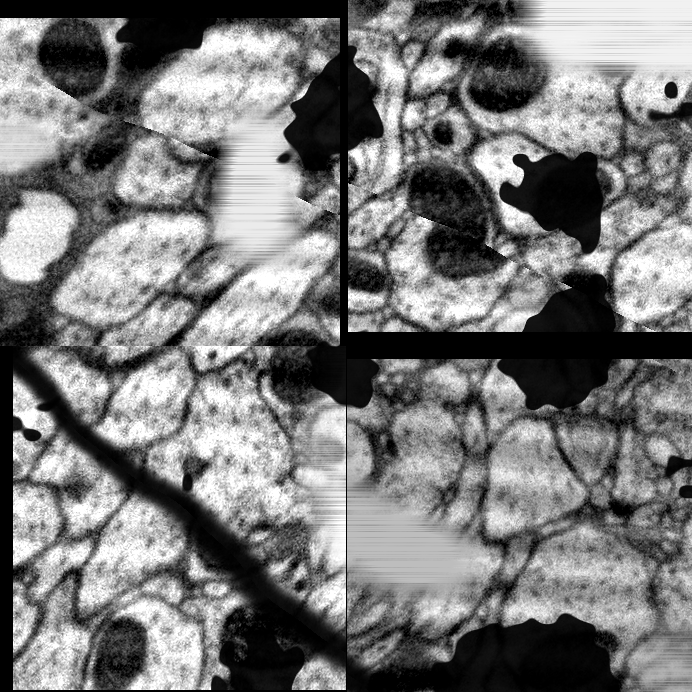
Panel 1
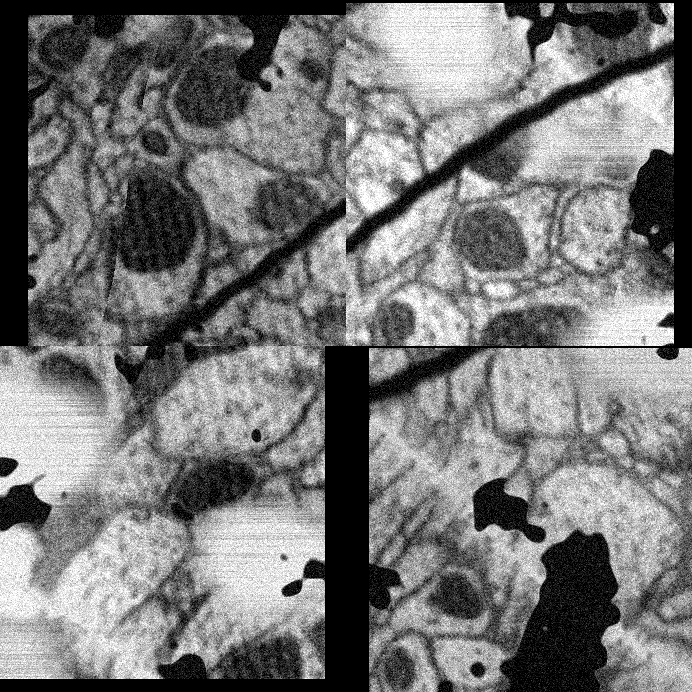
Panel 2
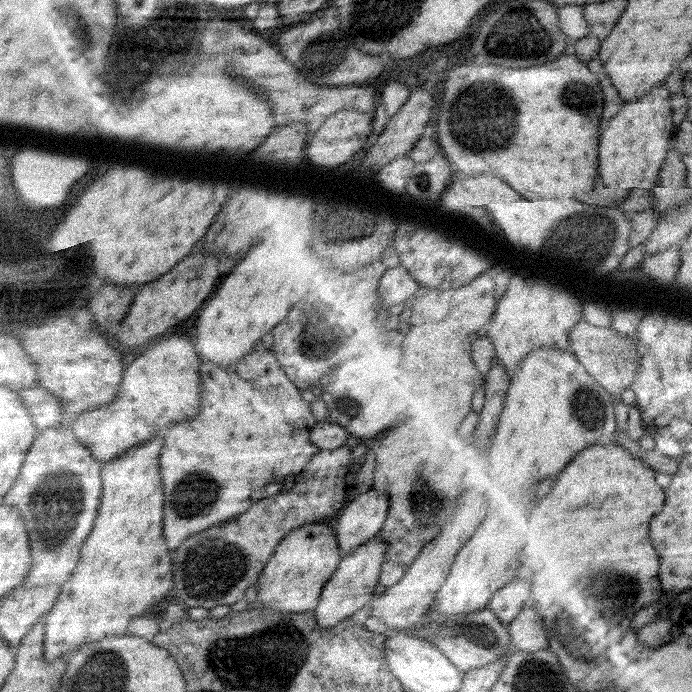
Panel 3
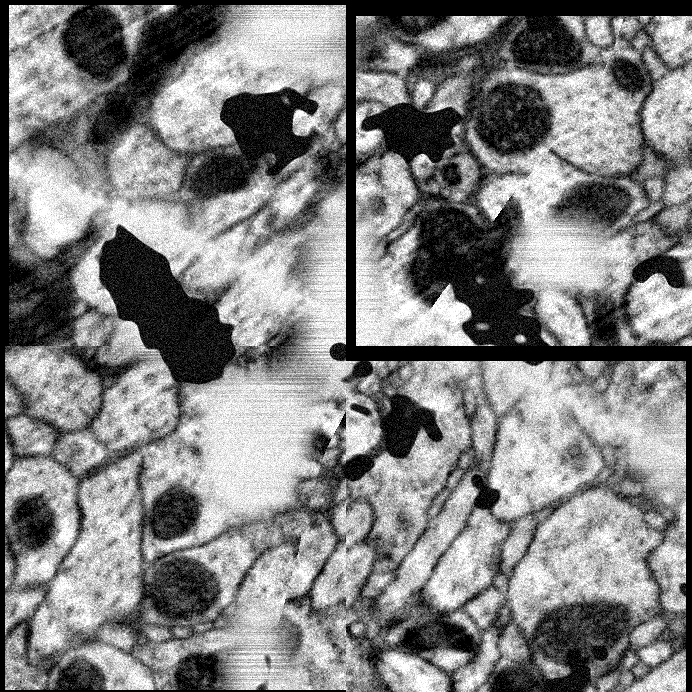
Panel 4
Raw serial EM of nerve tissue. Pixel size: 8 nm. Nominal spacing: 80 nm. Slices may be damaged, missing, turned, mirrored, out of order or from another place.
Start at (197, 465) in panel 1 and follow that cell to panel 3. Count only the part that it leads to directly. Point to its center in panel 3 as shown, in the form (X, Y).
(252, 433)

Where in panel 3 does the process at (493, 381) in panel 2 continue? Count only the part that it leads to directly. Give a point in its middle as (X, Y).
(551, 408)

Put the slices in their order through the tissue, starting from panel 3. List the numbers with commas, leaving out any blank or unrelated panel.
3, 4, 1, 2

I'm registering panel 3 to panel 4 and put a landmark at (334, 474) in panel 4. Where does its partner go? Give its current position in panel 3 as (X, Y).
(344, 473)

